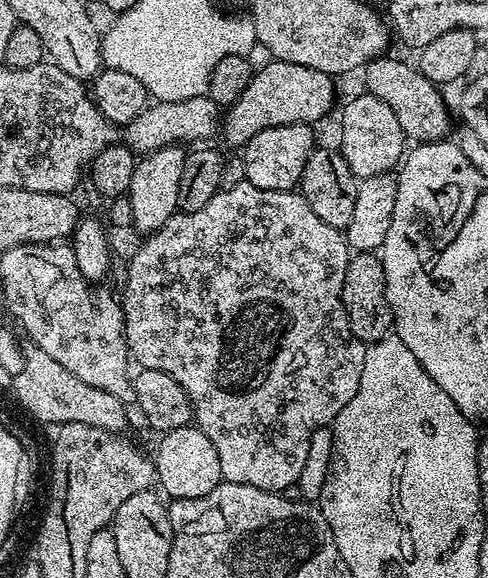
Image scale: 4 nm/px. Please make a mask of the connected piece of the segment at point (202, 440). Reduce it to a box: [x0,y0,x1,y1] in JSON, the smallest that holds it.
[153,424,223,499]

